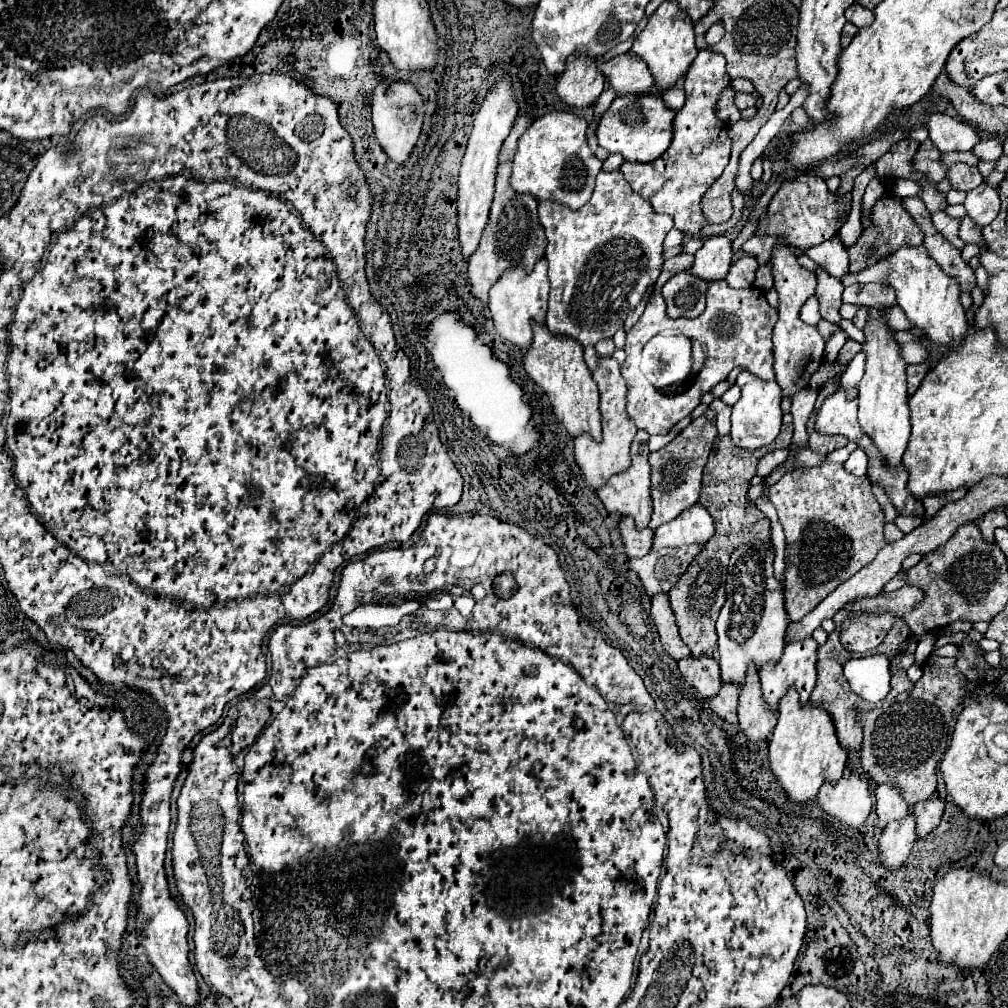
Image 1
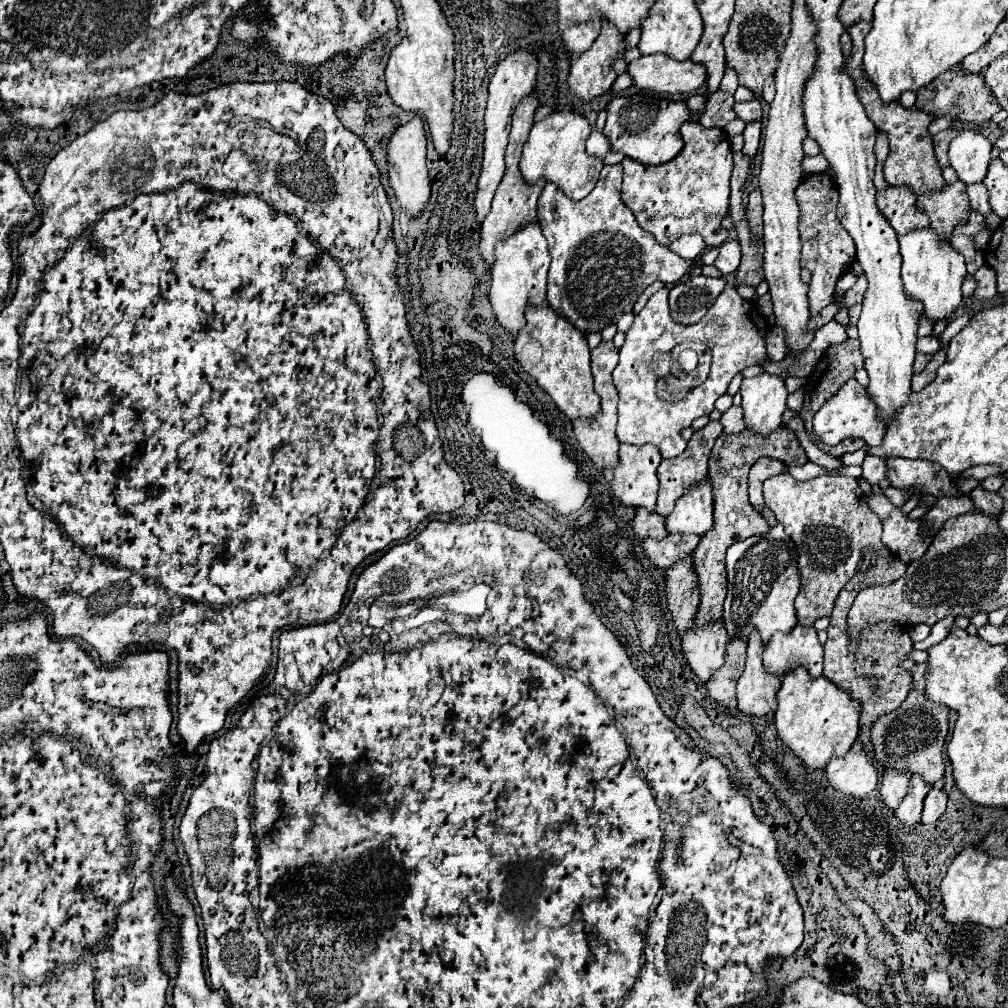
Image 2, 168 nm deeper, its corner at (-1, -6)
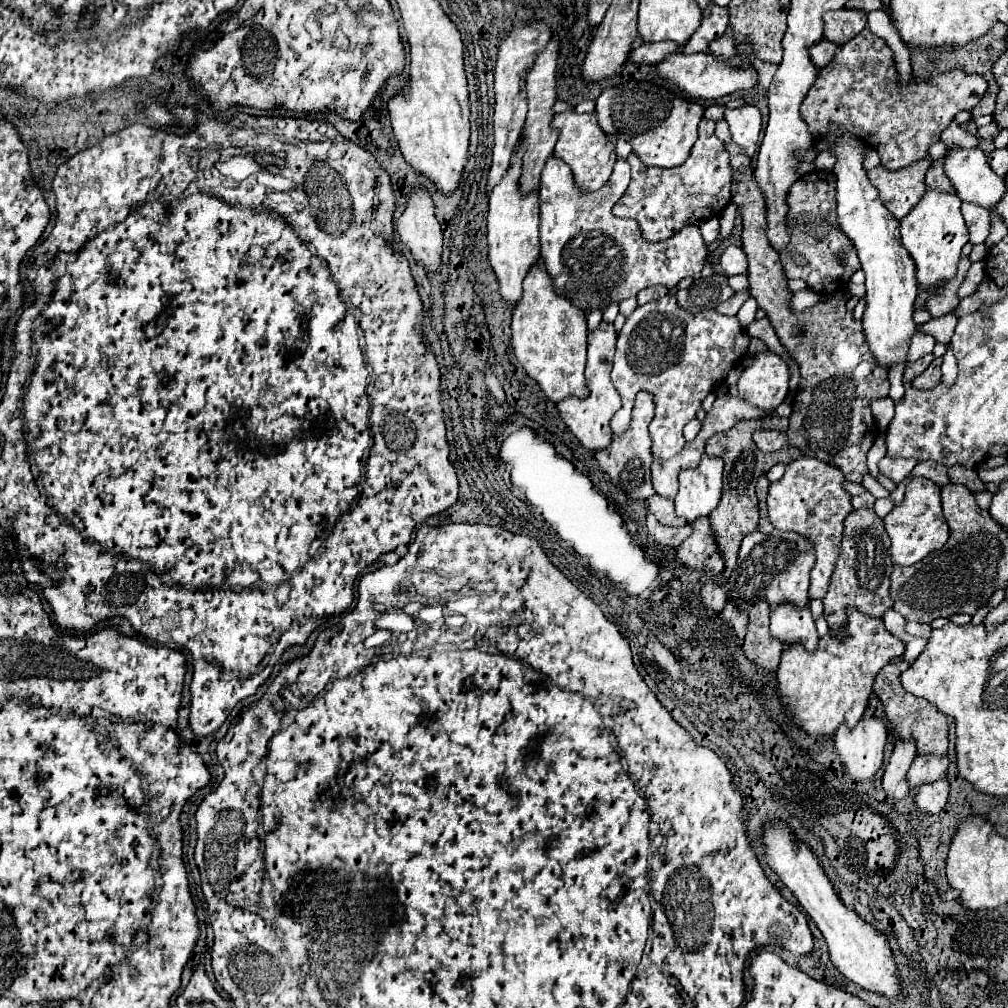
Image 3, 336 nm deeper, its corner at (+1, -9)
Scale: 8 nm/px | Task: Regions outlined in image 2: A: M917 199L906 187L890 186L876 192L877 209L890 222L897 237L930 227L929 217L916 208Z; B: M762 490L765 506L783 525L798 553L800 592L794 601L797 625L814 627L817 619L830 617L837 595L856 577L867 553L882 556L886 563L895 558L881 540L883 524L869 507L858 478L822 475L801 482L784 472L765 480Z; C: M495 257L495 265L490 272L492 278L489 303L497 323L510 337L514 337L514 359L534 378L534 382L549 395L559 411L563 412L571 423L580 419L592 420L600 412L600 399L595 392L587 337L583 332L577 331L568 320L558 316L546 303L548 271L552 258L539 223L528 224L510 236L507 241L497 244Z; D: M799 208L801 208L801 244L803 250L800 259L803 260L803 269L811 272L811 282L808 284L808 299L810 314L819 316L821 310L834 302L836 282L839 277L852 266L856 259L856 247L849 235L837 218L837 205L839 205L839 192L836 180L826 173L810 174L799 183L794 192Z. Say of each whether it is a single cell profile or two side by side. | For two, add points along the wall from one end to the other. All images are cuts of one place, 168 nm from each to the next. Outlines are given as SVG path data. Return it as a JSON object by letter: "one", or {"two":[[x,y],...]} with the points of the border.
{"A":"one","B":"one","C":{"two":[[546,303],[537,307],[530,306],[524,312],[526,323],[514,337]]},"D":"one"}

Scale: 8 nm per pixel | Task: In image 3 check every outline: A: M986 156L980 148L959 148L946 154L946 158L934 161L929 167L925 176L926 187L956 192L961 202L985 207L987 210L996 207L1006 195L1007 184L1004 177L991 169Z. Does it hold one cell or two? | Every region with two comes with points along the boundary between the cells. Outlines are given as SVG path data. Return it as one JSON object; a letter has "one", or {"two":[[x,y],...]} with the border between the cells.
{"A":{"two":[[946,158],[944,161],[944,171],[955,191]]}}

